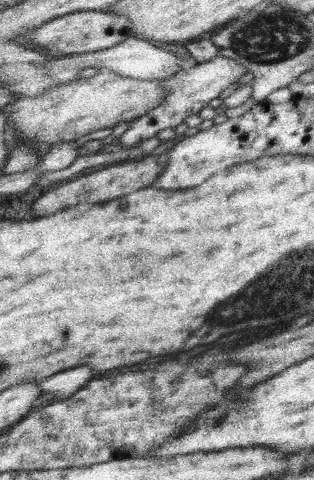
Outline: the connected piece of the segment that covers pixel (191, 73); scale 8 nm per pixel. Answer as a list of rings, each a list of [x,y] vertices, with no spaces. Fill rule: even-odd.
[[[217,54],[208,61],[195,63],[194,66],[184,68],[179,74],[165,79],[163,88],[167,88],[167,98],[163,99],[163,103],[159,103],[159,106],[149,111],[147,115],[138,117],[129,124],[129,128],[122,134],[120,142],[122,149],[131,149],[149,138],[157,137],[157,132],[161,130],[183,124],[189,116],[198,114],[201,108],[205,108],[209,100],[217,98],[229,84],[237,82],[245,72],[247,68],[243,68],[243,65]]]

